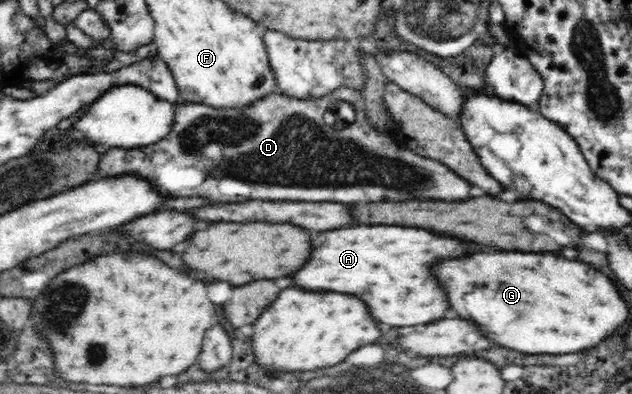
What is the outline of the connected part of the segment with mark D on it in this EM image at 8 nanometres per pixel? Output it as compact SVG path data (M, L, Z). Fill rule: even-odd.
M341 87L337 91L330 92L328 95L313 100L293 99L290 96L282 93L272 93L265 99L254 103L247 110L221 110L210 108L199 103L180 103L176 106L176 122L173 123L171 134L167 135L155 144L141 147L138 149L122 149L117 147L105 148L101 151L101 156L98 162L98 171L101 176L123 176L123 174L136 174L138 178L145 179L161 196L201 196L201 198L209 198L209 200L219 200L219 202L243 202L243 200L297 200L297 202L305 202L305 200L313 200L313 202L321 202L321 200L331 200L331 202L365 202L365 200L465 200L469 196L469 184L465 179L462 179L456 172L453 172L446 164L442 162L415 154L411 149L396 145L393 138L387 133L381 133L373 126L366 116L367 103L364 102L361 91L355 91L353 88ZM331 101L343 101L350 104L355 109L355 120L344 126L343 128L331 129L331 126L325 123L324 114L327 112ZM209 174L213 174L217 180L205 180Z

